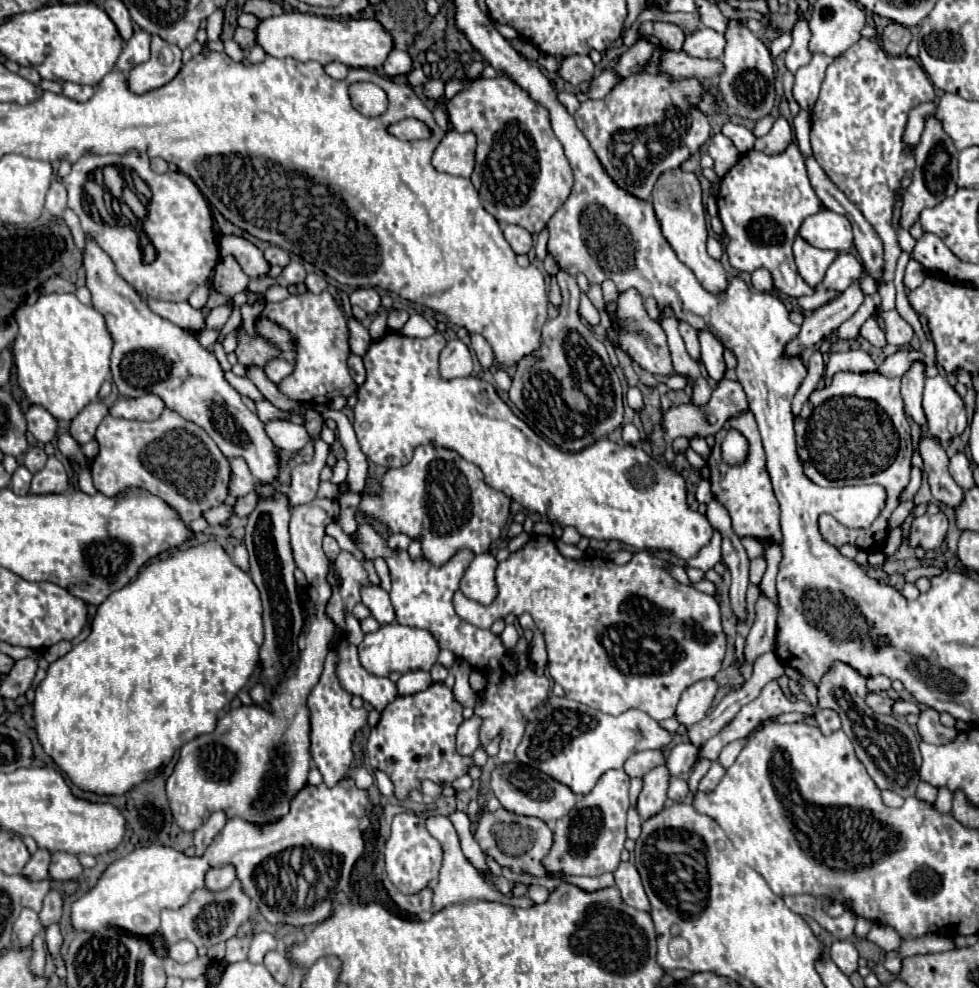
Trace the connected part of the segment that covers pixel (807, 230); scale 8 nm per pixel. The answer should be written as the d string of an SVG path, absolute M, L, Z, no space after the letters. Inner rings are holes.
M832 210L808 216L800 226L800 236L822 250L848 252L854 244L854 234L848 218Z

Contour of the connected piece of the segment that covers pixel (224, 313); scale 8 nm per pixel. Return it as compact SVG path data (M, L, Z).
M224 304L224 306L214 308L214 310L210 312L210 316L206 318L206 328L216 328L216 330L220 330L220 328L226 324L226 320L230 318L230 314L232 314L232 306L230 306L230 304Z

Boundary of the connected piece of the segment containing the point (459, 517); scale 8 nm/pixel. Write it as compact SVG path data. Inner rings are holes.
M426 444L416 448L410 464L388 470L380 480L380 494L362 496L360 510L368 518L384 522L392 532L420 538L422 554L440 566L460 548L486 552L510 518L510 498L486 486L482 470L454 450Z

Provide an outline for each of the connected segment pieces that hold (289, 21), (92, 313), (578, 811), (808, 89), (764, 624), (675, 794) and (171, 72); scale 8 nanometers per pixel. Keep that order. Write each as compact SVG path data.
M284 12L280 16L260 20L256 28L256 44L274 58L290 56L300 62L316 60L322 66L342 62L352 68L372 70L382 70L382 64L394 46L390 34L376 20L334 20L300 12Z
M42 294L36 304L16 310L18 336L12 344L18 384L32 404L44 406L56 420L72 420L88 402L98 400L100 384L110 376L112 336L106 328L104 316L94 308L82 304L76 294Z
M608 770L592 792L580 796L578 804L556 822L552 854L548 854L548 862L544 862L548 874L562 870L566 876L596 876L616 870L626 842L628 790L630 778L624 770Z
M814 54L810 64L806 64L806 66L796 70L792 94L794 94L794 100L800 104L800 108L812 110L812 106L814 106L814 102L818 98L818 90L820 90L820 84L824 80L826 68L834 60L836 58L826 56L826 54Z
M760 596L756 602L756 620L750 628L750 634L746 636L744 646L744 662L754 664L758 656L772 650L776 644L776 618L778 608L766 598Z
M670 778L668 784L667 796L672 802L684 802L688 795L688 784L682 778Z
M152 36L150 60L134 66L126 74L126 82L128 82L130 92L146 94L150 90L156 90L156 88L168 84L182 68L180 58L182 58L182 52L178 46L172 46L172 44L164 42L162 38Z

